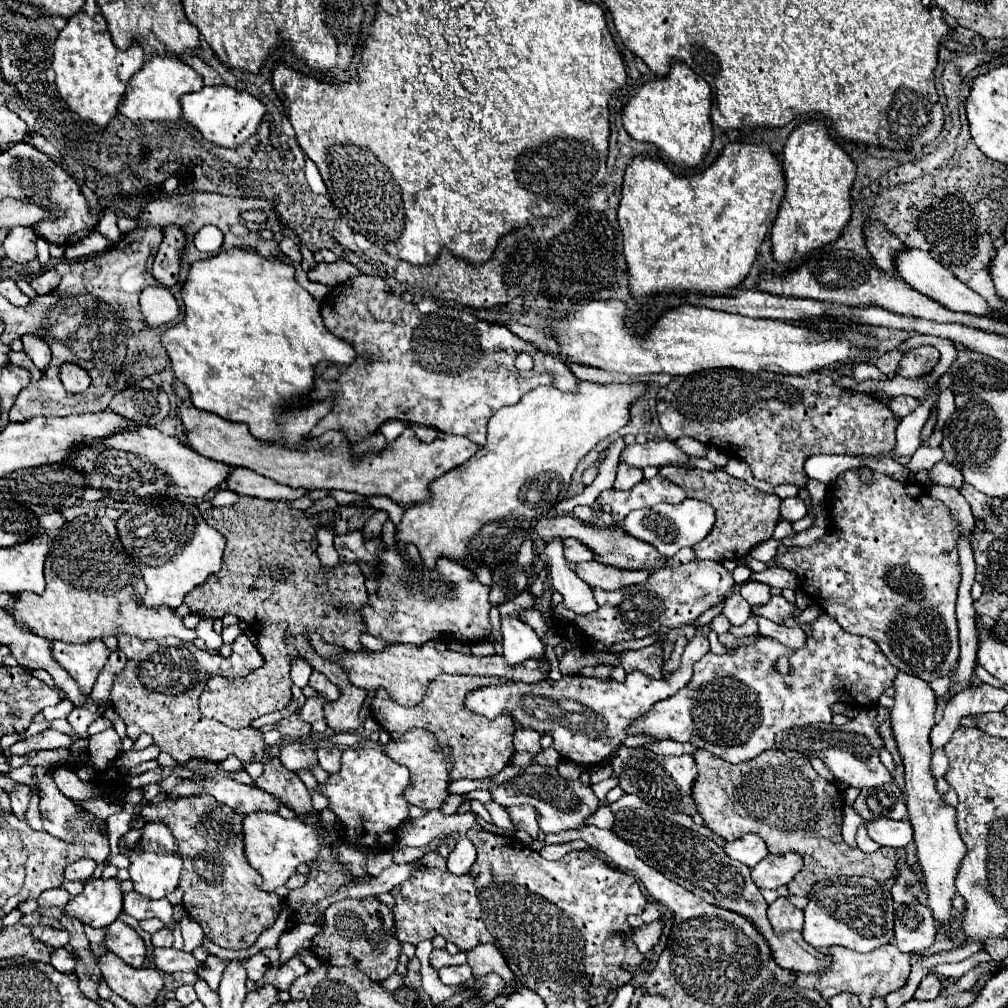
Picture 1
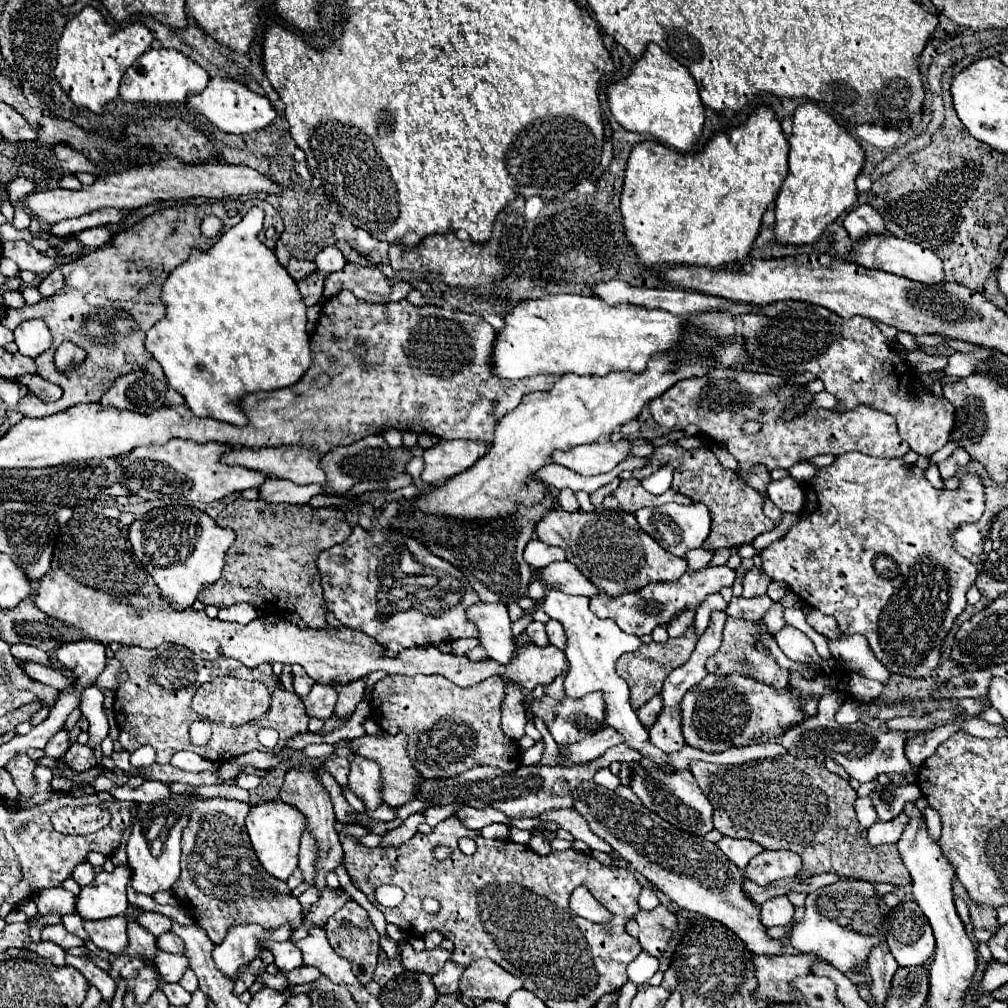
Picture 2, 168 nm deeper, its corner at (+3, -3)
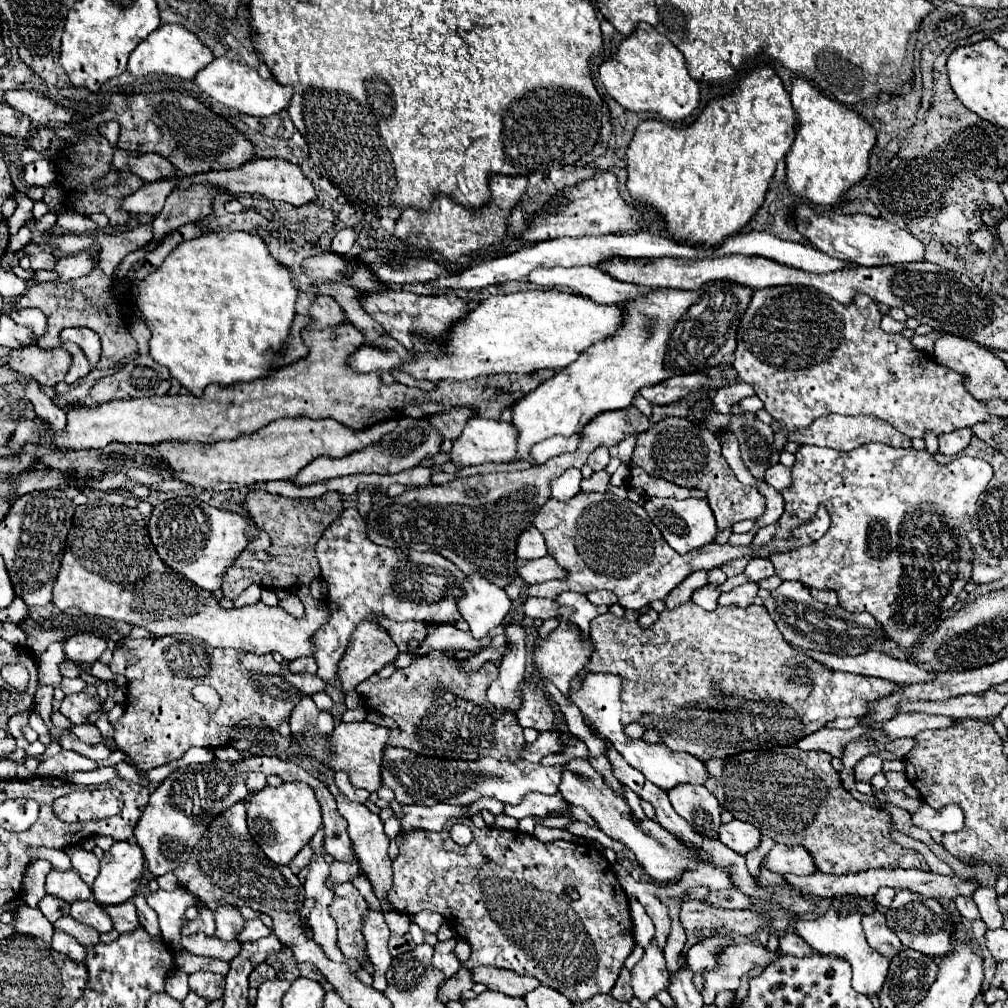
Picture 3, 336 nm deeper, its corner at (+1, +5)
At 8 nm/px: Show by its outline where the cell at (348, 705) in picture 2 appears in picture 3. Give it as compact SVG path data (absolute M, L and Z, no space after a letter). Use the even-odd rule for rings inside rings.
M374 622L356 626L348 648L338 664L338 678L344 692L354 692L360 682L376 674L398 656L398 648Z

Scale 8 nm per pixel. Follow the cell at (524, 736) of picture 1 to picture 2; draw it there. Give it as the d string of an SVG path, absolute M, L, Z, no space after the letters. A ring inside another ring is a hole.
M508 682L502 698L502 722L500 722L502 732L512 740L520 740L524 736L526 722L528 722L528 712L526 712L524 694L520 686Z

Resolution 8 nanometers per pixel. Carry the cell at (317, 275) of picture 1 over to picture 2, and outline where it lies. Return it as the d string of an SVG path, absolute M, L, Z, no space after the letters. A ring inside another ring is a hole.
M348 262L340 272L332 272L324 282L324 296L332 298L340 290L350 290L356 298L366 302L398 302L406 298L414 286L400 280L388 278L378 268L364 268Z

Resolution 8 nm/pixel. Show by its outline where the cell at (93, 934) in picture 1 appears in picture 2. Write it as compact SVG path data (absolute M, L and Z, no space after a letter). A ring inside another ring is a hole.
M78 914L62 916L62 926L64 926L70 934L76 934L76 936L88 940L88 934L84 934L84 928L82 928L82 918L80 918Z

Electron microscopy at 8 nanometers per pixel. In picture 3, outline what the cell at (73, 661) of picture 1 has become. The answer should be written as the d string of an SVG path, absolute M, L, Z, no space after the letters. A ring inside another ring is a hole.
M88 632L76 634L64 642L66 658L76 664L92 664L100 658L104 650L106 650L106 640Z

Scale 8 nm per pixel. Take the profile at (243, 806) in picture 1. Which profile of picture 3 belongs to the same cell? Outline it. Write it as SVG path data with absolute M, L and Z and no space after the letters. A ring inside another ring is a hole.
M96 768L90 772L76 772L76 774L68 774L68 780L74 784L82 784L82 786L100 786L100 784L108 784L114 778L120 778L116 768Z

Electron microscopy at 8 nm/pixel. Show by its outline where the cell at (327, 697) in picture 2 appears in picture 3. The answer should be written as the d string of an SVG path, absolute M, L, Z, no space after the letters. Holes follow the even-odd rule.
M346 508L338 520L334 520L324 536L320 538L316 546L316 558L320 562L322 570L322 580L328 582L328 598L326 604L332 612L332 618L328 620L326 626L322 626L314 642L318 646L316 650L316 664L318 664L318 678L322 678L328 686L334 686L336 682L336 670L338 662L348 646L348 640L354 632L354 628L364 622L376 622L378 616L384 616L394 622L424 622L424 624L454 624L460 620L458 614L458 598L462 598L462 582L464 574L454 566L454 562L442 558L440 554L434 552L402 552L402 550L392 550L386 546L378 546L366 538L366 520L358 514L356 508Z

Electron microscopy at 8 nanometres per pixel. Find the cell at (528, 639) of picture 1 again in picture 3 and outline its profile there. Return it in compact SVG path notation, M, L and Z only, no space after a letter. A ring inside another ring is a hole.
M468 576L462 588L466 594L462 600L458 600L460 614L470 624L472 636L480 640L488 636L492 628L504 622L512 602L502 588L486 582L486 578L480 576Z

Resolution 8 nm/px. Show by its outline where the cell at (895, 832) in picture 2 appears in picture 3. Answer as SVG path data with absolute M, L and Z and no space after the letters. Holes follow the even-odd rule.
M922 802L922 806L910 814L912 824L922 828L922 830L938 830L938 832L958 832L962 828L962 808L956 804L946 806L944 810L934 810L930 808L926 802Z

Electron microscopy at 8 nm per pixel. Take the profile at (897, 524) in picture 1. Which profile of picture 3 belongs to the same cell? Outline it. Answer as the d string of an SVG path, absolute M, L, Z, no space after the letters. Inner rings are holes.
M878 442L876 444L862 444L862 446L858 446L856 450L850 450L850 452L840 452L840 450L832 450L832 448L816 448L816 446L800 446L798 452L796 452L796 462L792 466L792 486L790 486L790 490L784 490L784 494L782 494L784 502L786 502L786 508L784 508L782 518L778 520L778 530L774 534L774 540L788 542L790 536L792 536L792 530L802 526L804 522L812 520L816 510L818 510L818 506L826 506L832 524L830 524L828 532L820 540L808 542L806 546L800 546L800 550L788 550L788 552L782 552L782 554L772 554L770 562L774 564L776 574L782 580L798 580L804 586L818 588L818 590L834 590L838 594L838 600L840 600L842 608L846 608L848 612L854 612L854 614L856 612L872 614L876 618L876 622L882 626L882 630L886 630L888 640L896 642L896 646L902 648L902 650L910 650L912 646L916 646L924 638L924 632L930 628L930 624L938 620L938 612L946 612L958 602L958 594L970 582L974 552L972 552L970 542L960 538L958 526L960 526L962 518L972 516L976 512L978 498L986 490L990 478L992 478L992 466L986 460L970 458L970 456L958 456L948 466L940 466L926 450L892 448L892 446L878 444Z

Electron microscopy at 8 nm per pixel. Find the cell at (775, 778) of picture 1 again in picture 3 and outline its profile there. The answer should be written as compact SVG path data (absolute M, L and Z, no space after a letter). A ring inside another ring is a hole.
M776 746L772 750L752 750L734 754L730 758L718 758L704 762L708 770L706 788L718 798L722 810L728 810L736 820L750 822L760 830L760 834L770 836L778 844L802 844L816 862L816 868L826 874L846 874L860 872L868 868L916 868L930 870L924 856L916 850L902 848L890 836L890 816L882 810L868 806L850 796L844 790L840 774L830 764L832 756L828 752L812 750L804 752L794 746Z

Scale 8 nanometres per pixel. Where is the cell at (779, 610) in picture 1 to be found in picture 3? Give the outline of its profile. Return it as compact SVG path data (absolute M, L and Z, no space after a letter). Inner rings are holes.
M746 582L746 584L742 584L742 586L730 590L728 594L720 594L718 604L720 604L720 606L732 606L732 604L734 604L734 606L740 606L740 608L752 606L754 598L758 596L758 590L760 590L758 584Z

